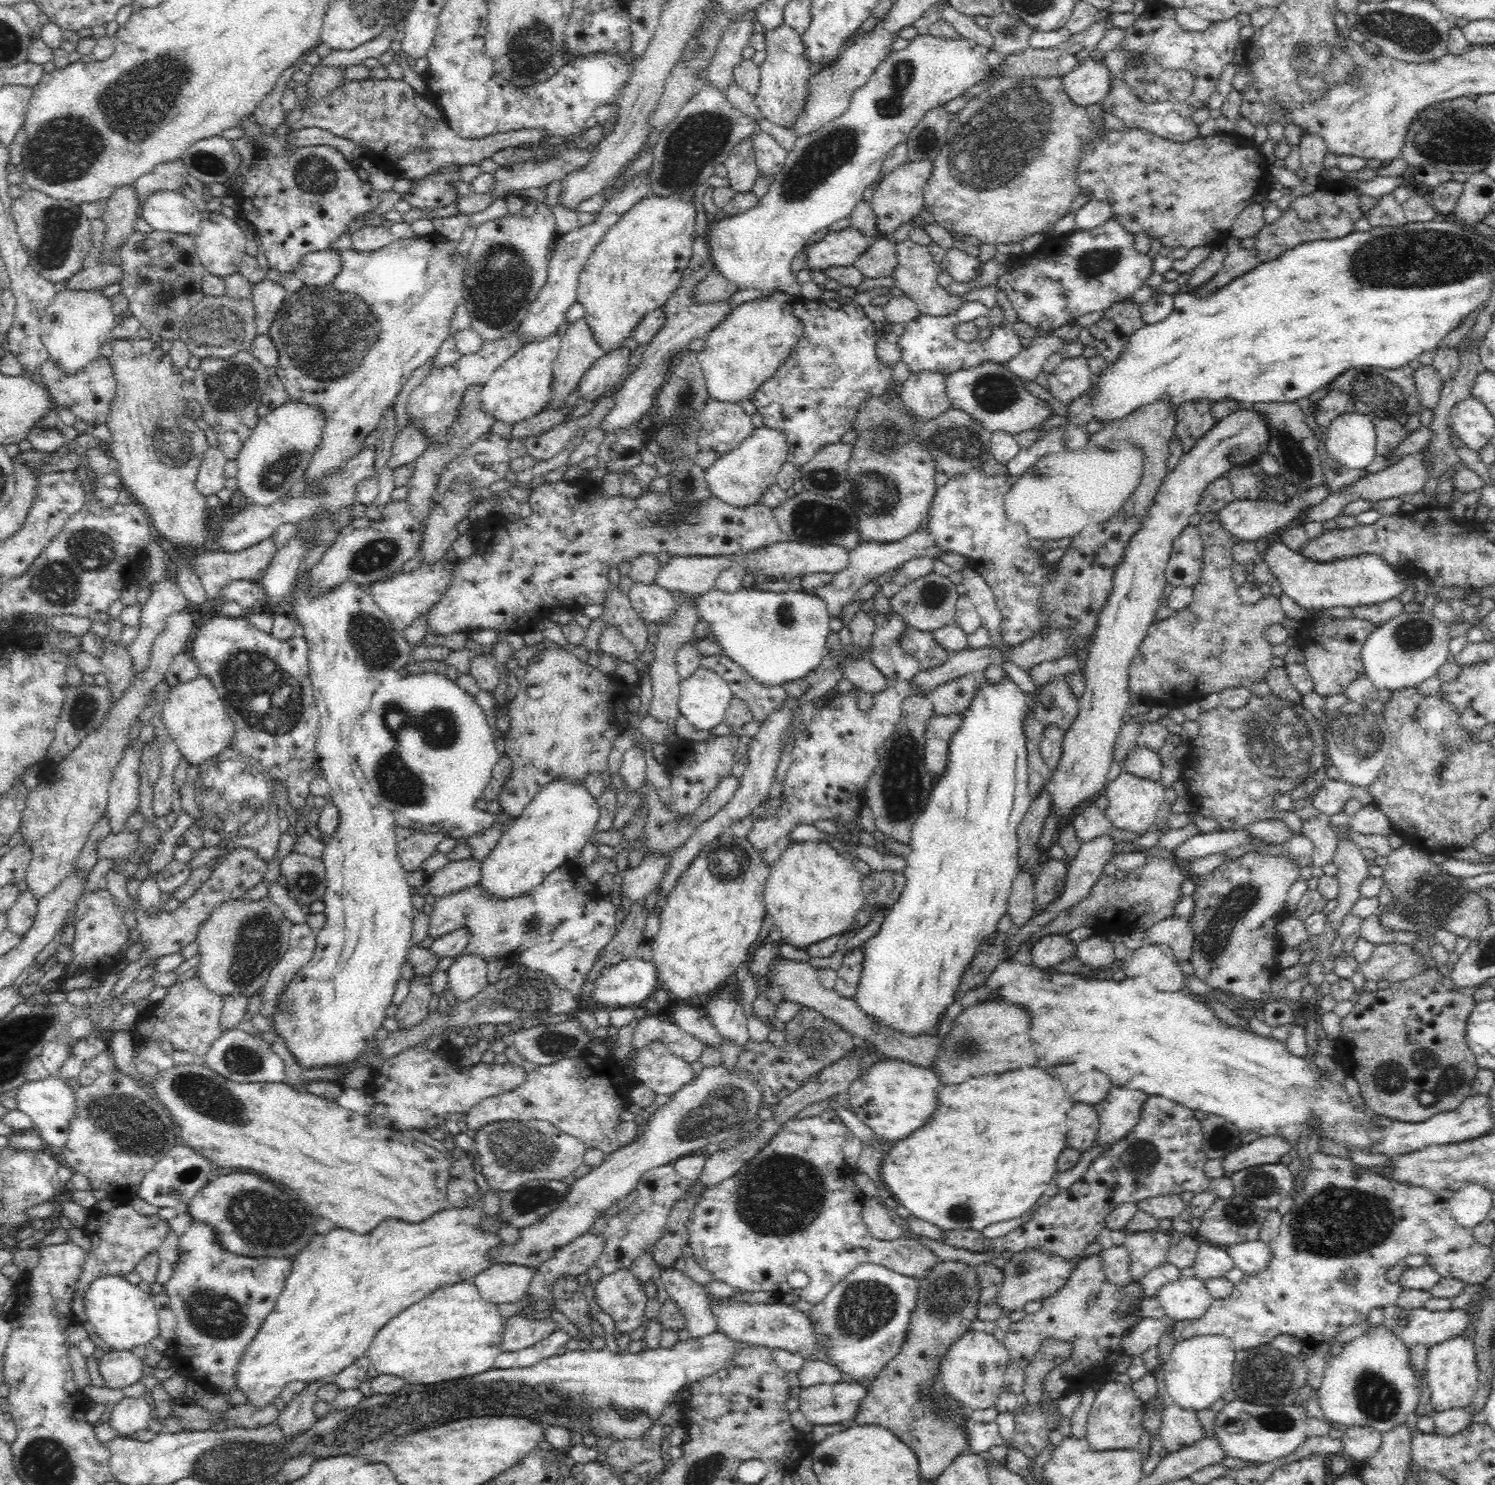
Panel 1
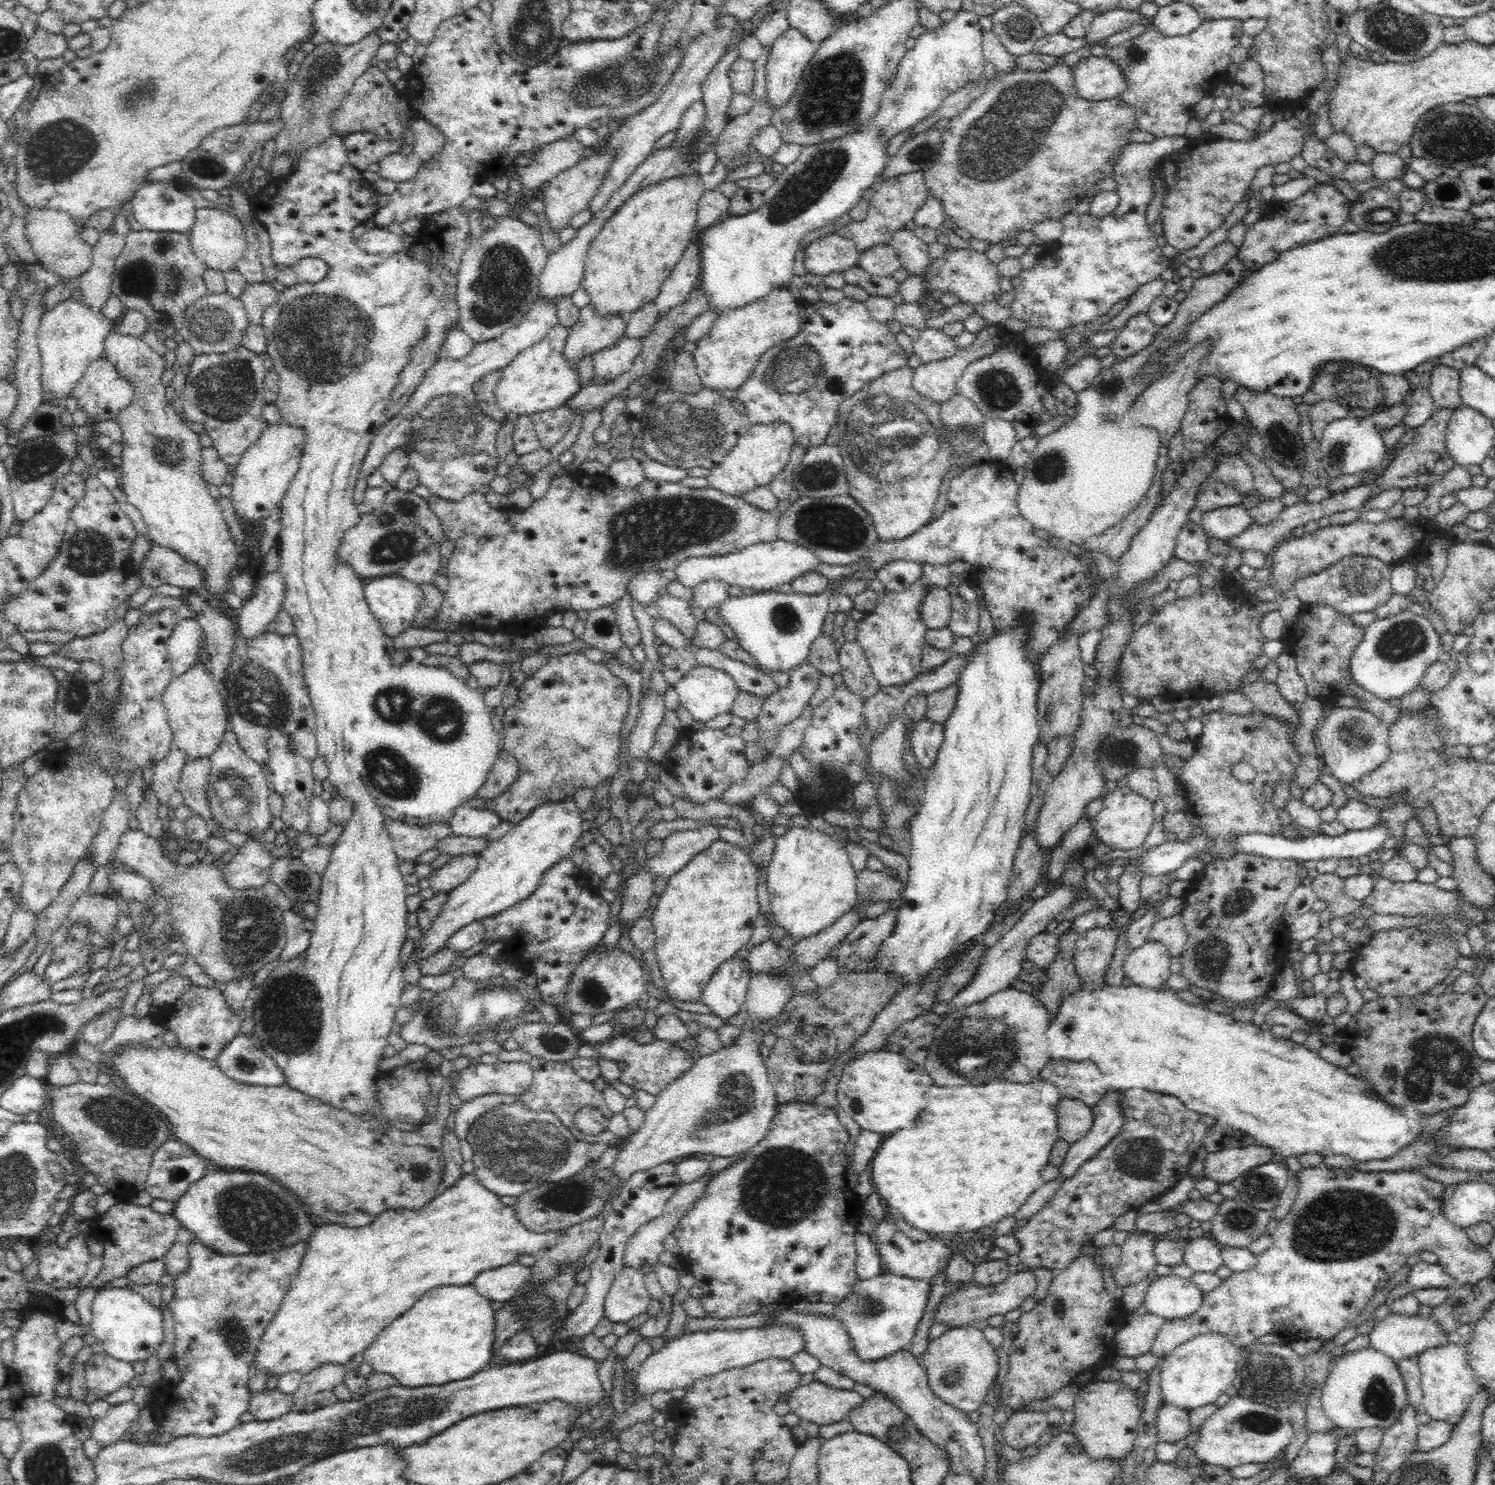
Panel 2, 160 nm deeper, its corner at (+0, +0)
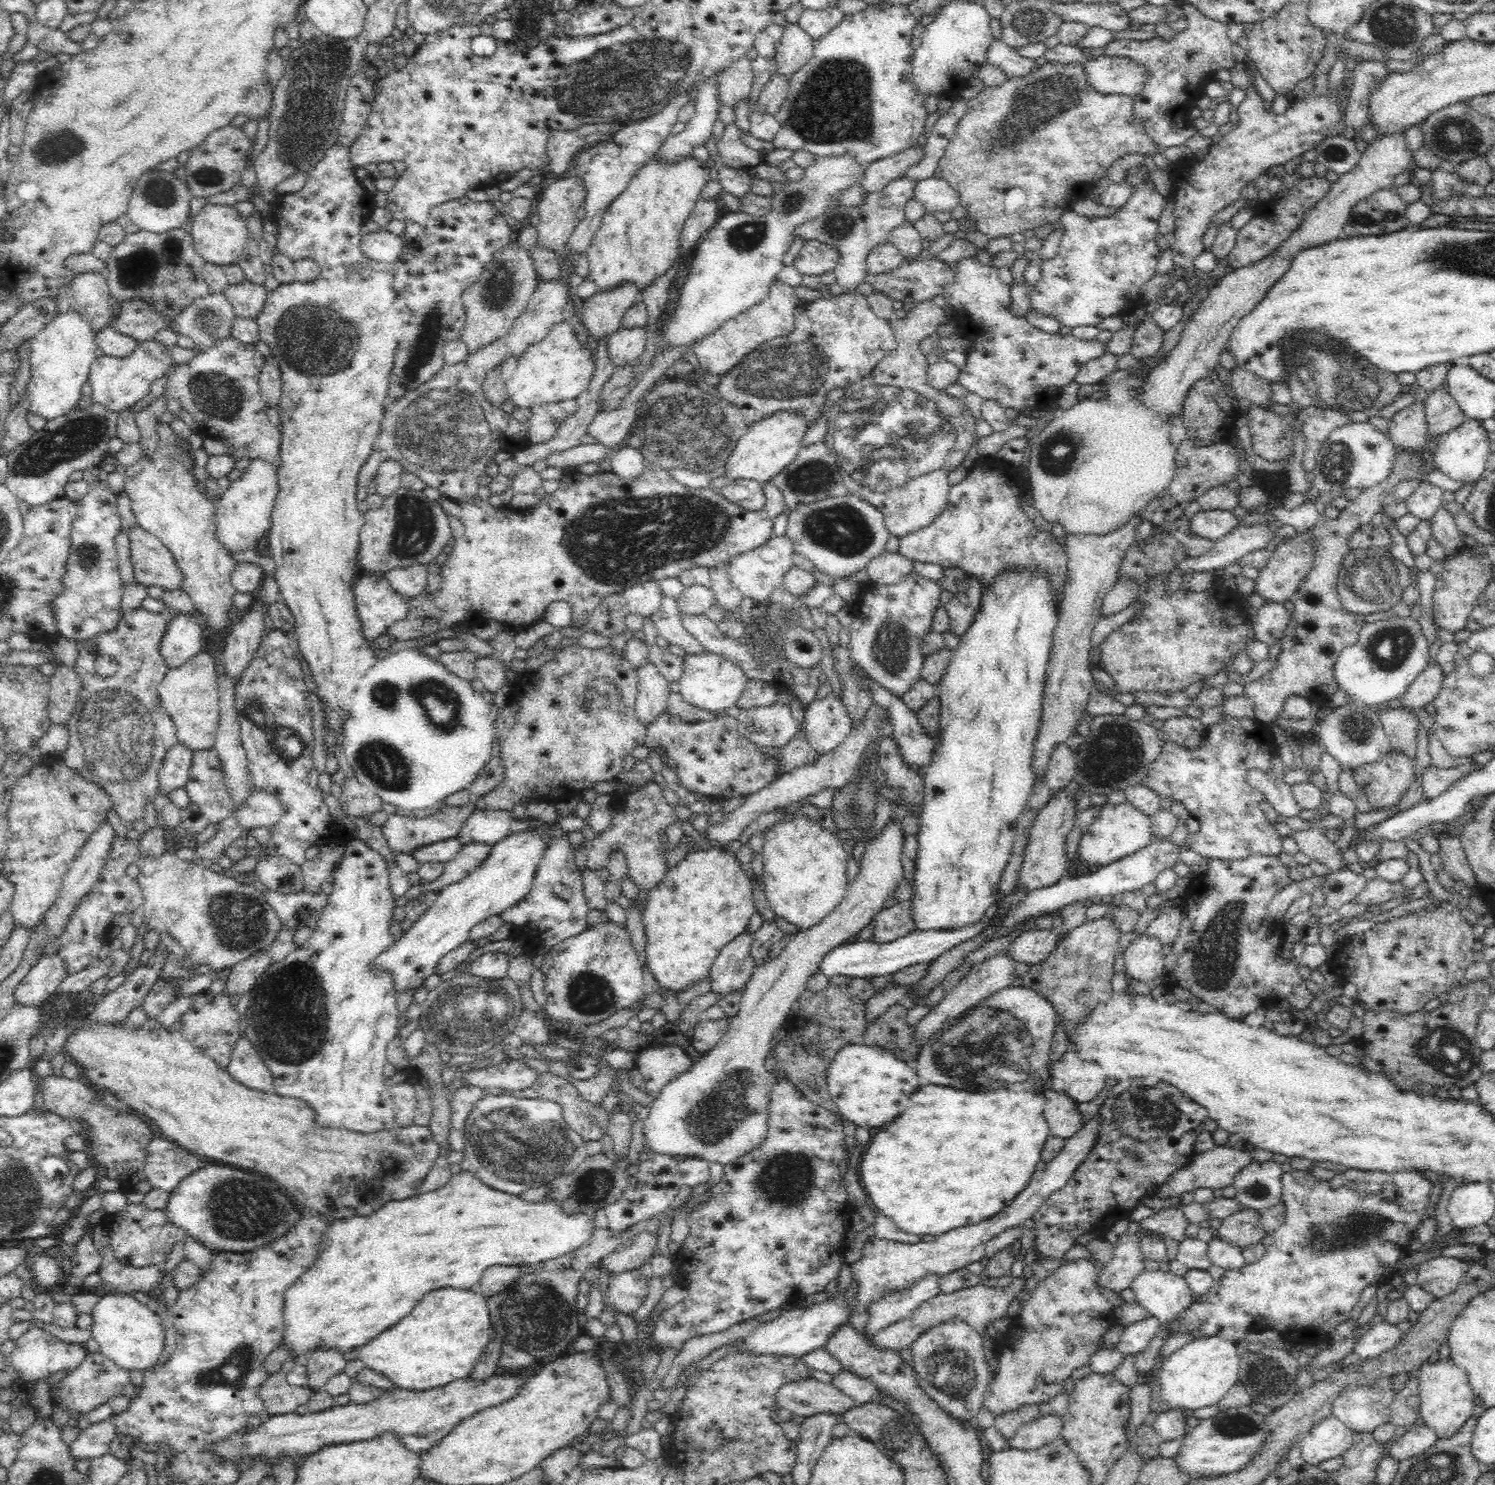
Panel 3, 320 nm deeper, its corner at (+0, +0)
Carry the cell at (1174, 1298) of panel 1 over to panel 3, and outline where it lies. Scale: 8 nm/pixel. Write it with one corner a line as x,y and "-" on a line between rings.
1145,1270
1129,1288
1136,1295
1135,1302
1163,1324
1174,1321
1196,1300
1185,1277
1171,1271

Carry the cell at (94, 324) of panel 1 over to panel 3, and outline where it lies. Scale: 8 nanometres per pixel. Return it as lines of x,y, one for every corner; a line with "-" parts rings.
77,312
57,314
30,343
30,382
26,384
29,412
44,420
59,420
78,405
80,390
88,381
89,370
96,355
96,332

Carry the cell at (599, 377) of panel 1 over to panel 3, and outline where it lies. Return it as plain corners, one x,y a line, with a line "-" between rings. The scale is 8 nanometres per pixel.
640,327
622,328
609,336
608,359
615,367
634,366
646,346
646,329

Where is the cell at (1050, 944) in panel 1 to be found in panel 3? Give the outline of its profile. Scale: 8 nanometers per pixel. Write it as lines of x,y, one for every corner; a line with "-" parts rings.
1059,929
1028,930
1016,936
1007,948
1007,955
1015,962
1038,965
1053,950
1058,940

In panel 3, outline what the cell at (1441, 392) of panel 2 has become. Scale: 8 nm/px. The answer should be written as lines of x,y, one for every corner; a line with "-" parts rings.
1442,384
1435,392
1430,392
1424,403
1427,434
1436,436
1436,440
1466,420
1460,407
1448,394
1446,384

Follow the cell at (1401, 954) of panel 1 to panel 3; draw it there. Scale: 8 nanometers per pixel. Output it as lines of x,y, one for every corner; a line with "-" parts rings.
1441,900
1418,912
1394,917
1381,923
1376,922
1372,929
1349,936
1346,942
1337,943
1331,949
1330,958
1326,962
1331,972
1331,980
1354,984
1364,1008
1374,1012
1397,1010
1402,1014
1414,1014
1422,1010
1432,998
1464,984
1466,968
1474,959
1476,951
1472,925
1462,917
1460,911
1458,905

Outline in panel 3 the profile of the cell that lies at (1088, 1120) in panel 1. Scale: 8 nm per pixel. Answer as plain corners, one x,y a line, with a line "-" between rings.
1049,1086
1042,1090
1042,1097
1046,1099
1043,1114
1050,1130
1049,1135
1064,1140
1074,1137
1083,1128
1082,1116
1076,1110
1077,1104

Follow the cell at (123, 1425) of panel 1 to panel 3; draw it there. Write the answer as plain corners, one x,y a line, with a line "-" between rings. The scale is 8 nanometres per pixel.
111,1417
104,1422
91,1424
89,1428
81,1430
78,1437
70,1442
70,1454
74,1460
98,1458
108,1453
114,1435
116,1435
115,1426
112,1424

